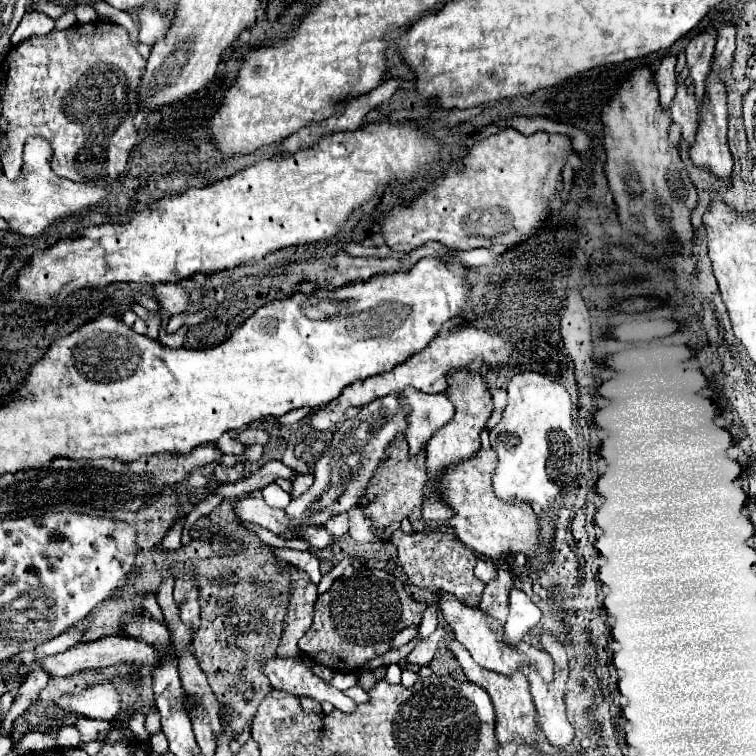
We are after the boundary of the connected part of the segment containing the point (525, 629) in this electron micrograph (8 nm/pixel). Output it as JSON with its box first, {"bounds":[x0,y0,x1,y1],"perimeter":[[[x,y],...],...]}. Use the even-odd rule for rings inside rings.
{"bounds":[503,588,541,646],"perimeter":[[[513,588],[509,592],[509,618],[503,626],[505,642],[515,646],[525,640],[525,636],[539,624],[541,610],[525,596],[523,590]]]}

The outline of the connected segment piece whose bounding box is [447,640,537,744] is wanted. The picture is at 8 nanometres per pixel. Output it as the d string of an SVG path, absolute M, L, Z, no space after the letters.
M451 640L449 646L447 646L459 660L463 672L467 674L467 678L485 688L495 704L495 712L497 712L497 740L499 744L505 744L505 742L511 742L513 738L523 738L523 740L529 740L537 734L537 712L535 712L535 704L531 700L531 692L529 692L529 680L527 676L517 670L515 674L511 676L499 676L497 672L487 672L485 668L479 668L475 664L475 660L471 660L471 654L457 642L457 640Z

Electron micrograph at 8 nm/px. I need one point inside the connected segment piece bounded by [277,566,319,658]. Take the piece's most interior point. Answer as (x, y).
(300, 612)

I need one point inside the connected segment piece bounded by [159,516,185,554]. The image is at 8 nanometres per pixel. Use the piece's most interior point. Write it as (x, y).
(172, 541)

